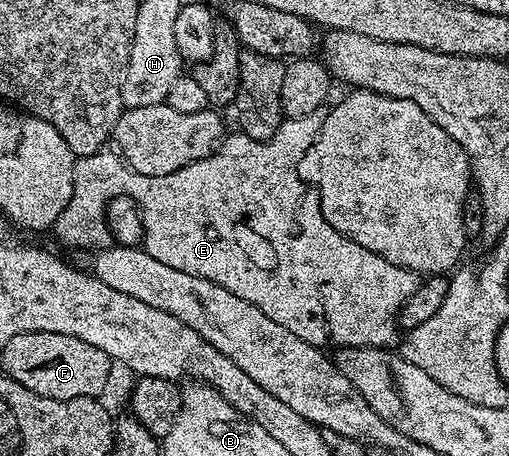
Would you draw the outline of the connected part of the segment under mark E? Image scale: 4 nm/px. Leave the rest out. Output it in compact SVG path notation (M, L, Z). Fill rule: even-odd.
M321 111L304 118L283 119L276 134L267 140L254 140L241 130L235 131L235 136L227 135L208 158L192 162L172 174L148 176L132 171L110 150L77 157L73 166L72 198L57 218L53 235L76 250L95 252L111 247L113 236L107 222L107 207L118 195L130 196L142 211L141 247L156 258L156 262L224 286L309 344L390 348L393 340L395 343L400 336L398 311L416 294L420 276L406 268L392 266L392 262L380 258L380 254L364 250L364 246L328 226L320 210L317 187L310 185L309 188L298 173L298 163L309 148L311 151L315 147L323 119Z

